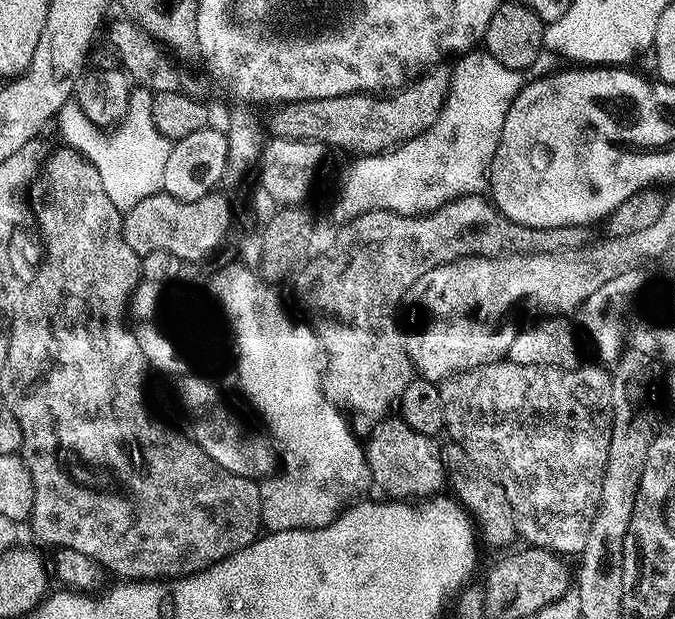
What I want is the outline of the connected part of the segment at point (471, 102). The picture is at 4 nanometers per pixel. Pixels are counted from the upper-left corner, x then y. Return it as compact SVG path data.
M470 50L456 62L456 69L452 68L450 72L448 96L437 120L429 129L391 151L375 156L362 156L351 161L353 164L344 176L340 197L332 208L332 216L337 220L337 225L343 226L367 212L397 212L402 216L423 216L436 212L443 204L449 204L463 196L479 196L489 187L489 168L495 151L498 150L507 111L526 80L512 68L498 67L495 58L486 50Z

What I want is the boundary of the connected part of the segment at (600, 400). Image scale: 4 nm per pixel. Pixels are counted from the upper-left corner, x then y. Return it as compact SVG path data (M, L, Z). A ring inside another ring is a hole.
M507 358L495 360L492 364L483 364L477 368L471 368L460 372L456 376L450 376L440 384L442 394L442 410L444 411L444 432L447 439L453 444L462 446L466 454L470 454L470 462L478 466L502 490L506 490L506 498L510 498L510 506L516 517L516 531L521 537L528 539L527 543L533 548L547 548L550 552L565 554L574 552L580 554L586 546L586 538L589 537L590 524L595 518L595 508L602 494L603 474L606 471L607 451L610 445L612 426L612 376L609 369L604 366L596 368L547 368L541 364L519 364Z

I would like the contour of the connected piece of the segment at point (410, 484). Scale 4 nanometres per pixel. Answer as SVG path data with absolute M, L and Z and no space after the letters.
M385 418L371 431L372 438L366 445L366 455L368 457L368 469L372 472L372 484L380 487L382 491L389 492L389 497L395 498L400 502L416 502L422 498L432 498L440 491L445 491L446 477L444 474L444 463L440 457L440 448L437 441L431 436L423 436L414 430L410 430L410 426L406 426L406 422L399 418Z

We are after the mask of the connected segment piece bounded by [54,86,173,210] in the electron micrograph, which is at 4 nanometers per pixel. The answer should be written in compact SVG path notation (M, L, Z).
M136 86L129 91L128 109L124 119L111 129L97 128L74 102L66 103L56 116L55 127L60 127L60 136L65 145L76 149L88 158L110 194L110 202L122 210L133 208L142 198L155 196L162 185L162 170L170 154L173 141L168 140L152 121L153 93L145 87Z

